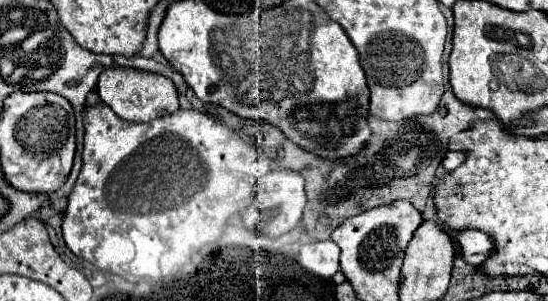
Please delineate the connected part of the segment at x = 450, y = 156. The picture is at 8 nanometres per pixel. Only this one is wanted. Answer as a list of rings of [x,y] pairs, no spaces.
[[[445,152],[441,166],[443,166],[445,170],[455,170],[457,166],[463,164],[463,160],[465,160],[465,154],[463,154],[463,152]]]

